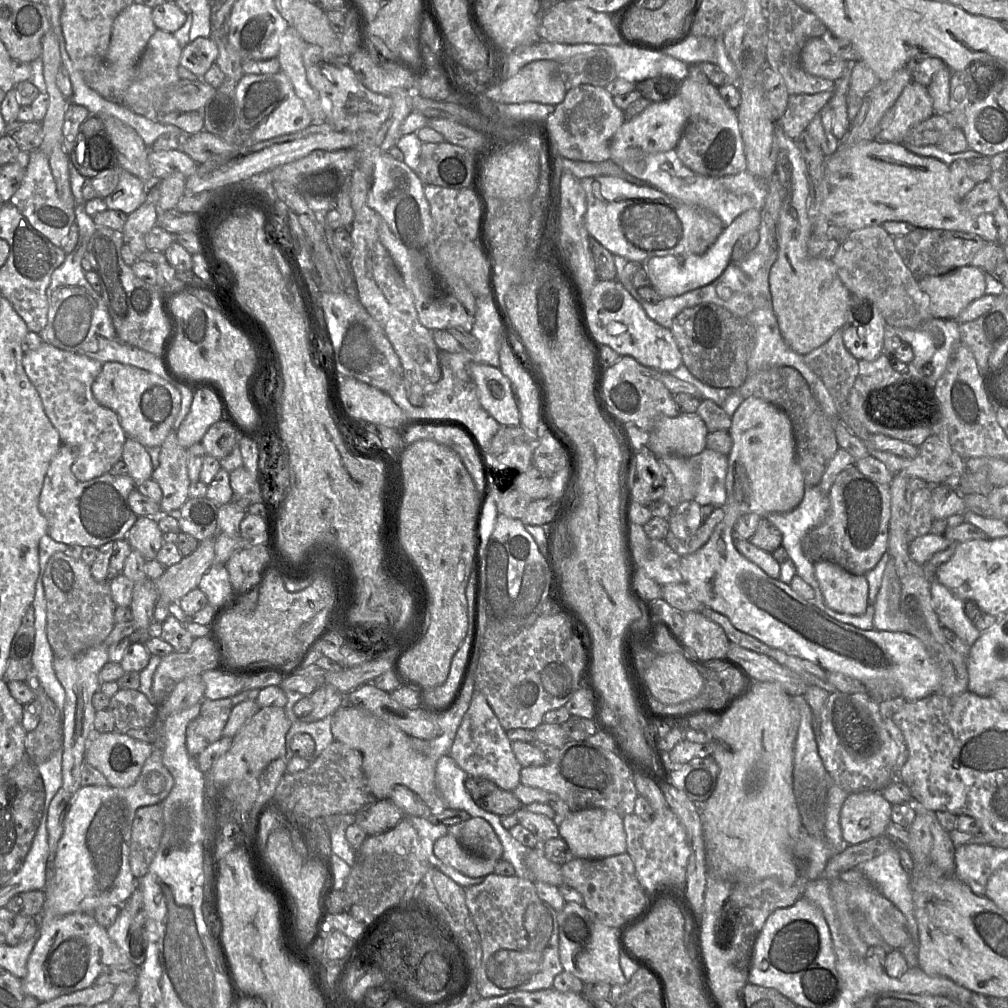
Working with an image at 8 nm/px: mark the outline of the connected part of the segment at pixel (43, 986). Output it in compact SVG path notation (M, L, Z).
M92 913L63 916L40 916L36 943L27 961L22 990L40 1003L93 985L133 984L136 987L138 967L110 939L107 929L99 925Z

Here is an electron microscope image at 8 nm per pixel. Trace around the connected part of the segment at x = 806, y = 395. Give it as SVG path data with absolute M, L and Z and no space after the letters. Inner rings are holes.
M788 366L771 367L747 375L744 383L733 389L744 399L759 398L781 408L790 418L796 447L796 458L802 470L805 486L818 486L829 461L840 448L834 424L821 411L809 385L802 375Z

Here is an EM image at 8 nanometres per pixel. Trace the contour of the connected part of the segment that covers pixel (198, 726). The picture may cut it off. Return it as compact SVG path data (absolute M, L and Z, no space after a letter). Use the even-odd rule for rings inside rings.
M224 709L215 715L199 716L188 724L186 748L190 756L197 760L205 748L222 737L230 712L231 709Z

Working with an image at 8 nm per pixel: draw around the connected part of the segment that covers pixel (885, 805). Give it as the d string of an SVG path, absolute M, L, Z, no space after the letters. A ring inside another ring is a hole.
M851 793L840 814L842 837L848 845L856 845L883 835L891 823L892 804L882 793Z

